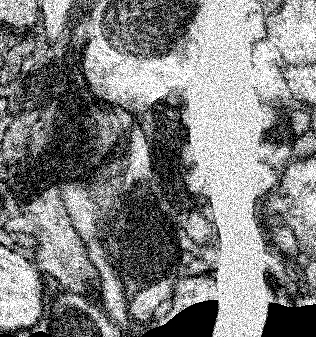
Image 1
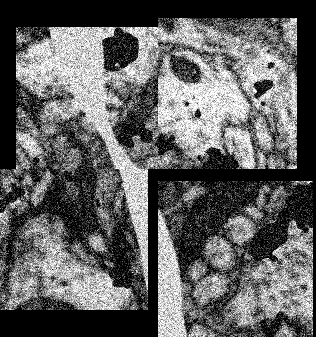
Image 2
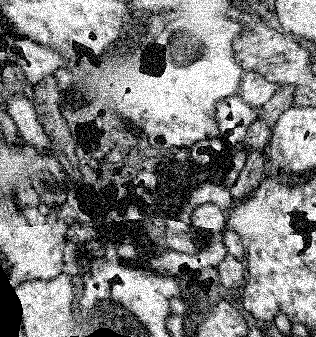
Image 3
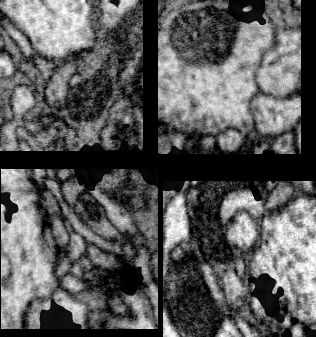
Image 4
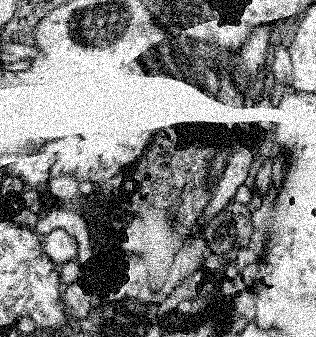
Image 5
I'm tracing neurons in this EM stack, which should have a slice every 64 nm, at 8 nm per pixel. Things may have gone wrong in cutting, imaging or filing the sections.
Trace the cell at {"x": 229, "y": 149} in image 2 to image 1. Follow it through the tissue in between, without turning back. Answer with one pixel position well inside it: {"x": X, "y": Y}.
{"x": 309, "y": 85}

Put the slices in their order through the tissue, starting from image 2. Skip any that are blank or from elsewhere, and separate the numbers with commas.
2, 3, 5, 4, 1

